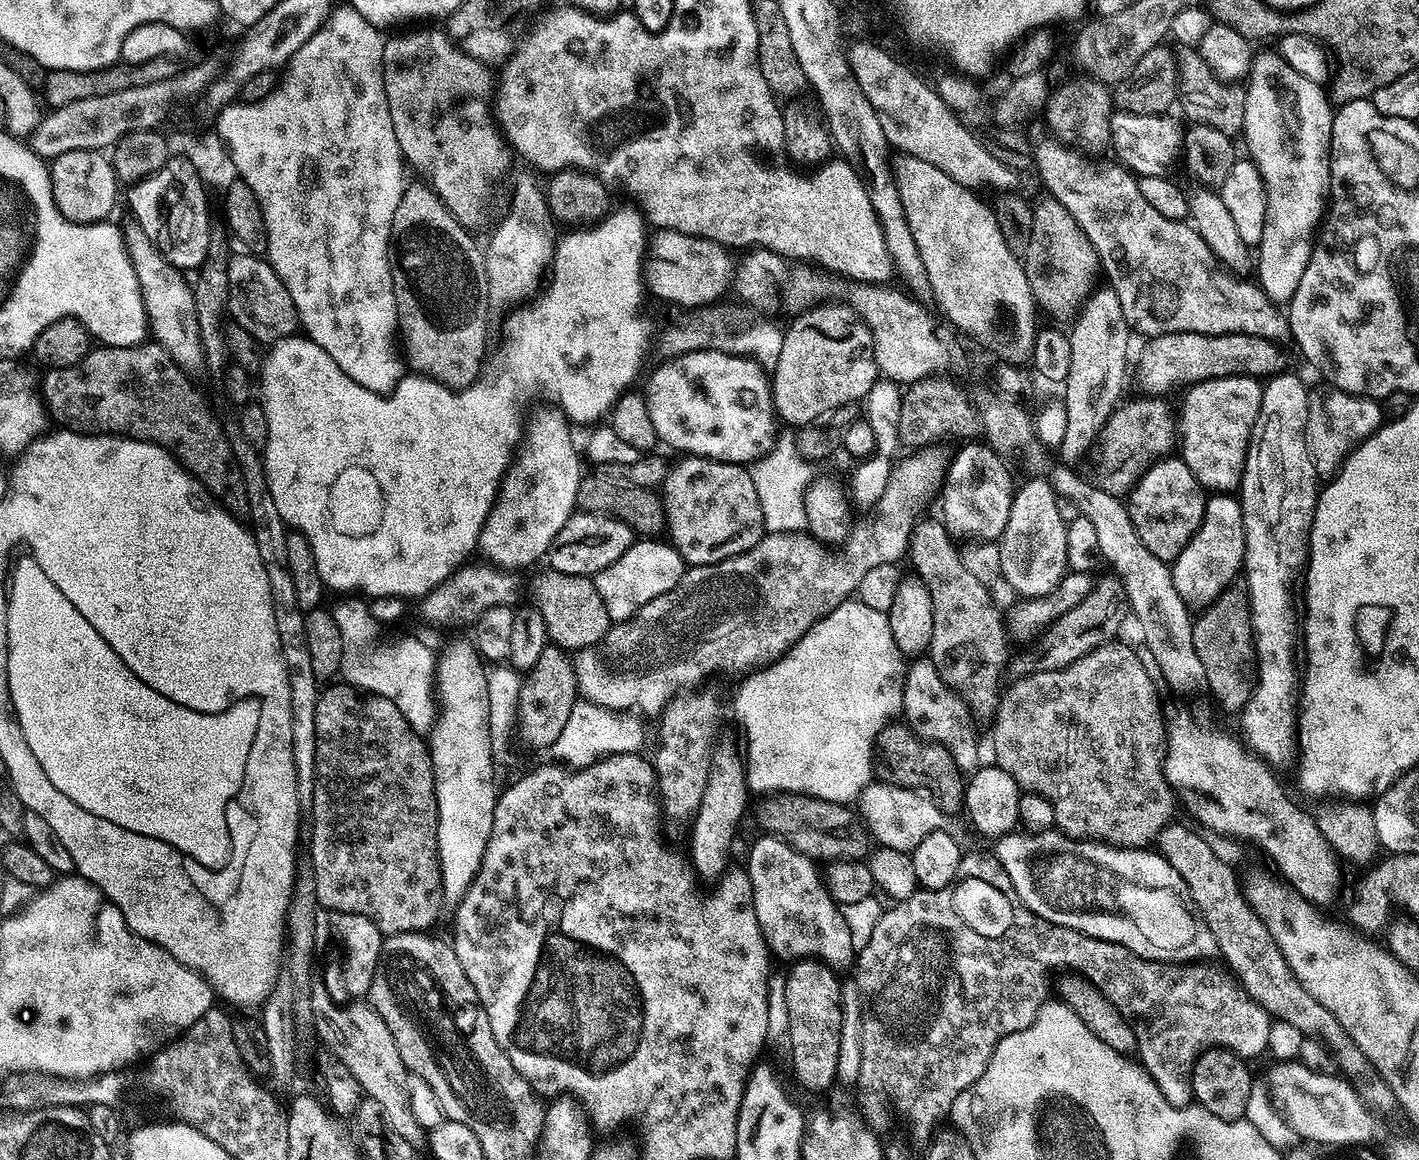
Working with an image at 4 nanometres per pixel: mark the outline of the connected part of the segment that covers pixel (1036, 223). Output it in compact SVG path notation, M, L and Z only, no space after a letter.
M1044 198L1040 205L1037 203L1033 207L1030 246L1026 246L1022 263L1026 278L1030 282L1032 297L1036 299L1037 305L1043 311L1045 308L1050 315L1057 316L1060 320L1069 319L1068 321L1071 321L1079 313L1084 303L1088 301L1089 296L1096 291L1098 287L1096 275L1099 277L1102 272L1100 259L1090 242L1090 238L1086 238L1086 234L1078 226L1078 222L1074 222L1074 218L1070 218L1066 206L1062 206L1051 198Z

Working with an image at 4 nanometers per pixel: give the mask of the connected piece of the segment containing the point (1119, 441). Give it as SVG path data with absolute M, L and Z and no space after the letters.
M1138 396L1138 399L1117 405L1108 416L1098 437L1100 462L1096 468L1095 485L1110 495L1122 498L1131 492L1140 476L1158 459L1167 457L1178 442L1178 418L1168 408L1167 399Z

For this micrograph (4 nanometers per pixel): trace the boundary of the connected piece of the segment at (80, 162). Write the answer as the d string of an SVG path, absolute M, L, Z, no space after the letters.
M70 150L50 160L52 197L57 210L75 224L99 224L107 221L116 204L118 181L112 161L100 150Z

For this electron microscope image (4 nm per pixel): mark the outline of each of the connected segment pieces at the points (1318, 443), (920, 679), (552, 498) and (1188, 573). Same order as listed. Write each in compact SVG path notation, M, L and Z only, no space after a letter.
M1313 387L1308 394L1306 446L1317 477L1331 478L1340 470L1346 457L1382 426L1382 408L1373 397L1355 396L1341 388Z
M916 658L907 665L904 674L903 723L912 729L913 734L930 744L957 746L964 744L972 736L970 713L964 699L958 692L941 684L940 675L931 659Z
M559 407L536 408L532 417L527 417L526 427L519 441L519 451L511 458L504 478L500 482L500 490L496 500L492 503L490 514L480 530L478 552L487 563L501 570L515 570L514 568L528 568L535 560L543 561L548 555L548 548L554 542L558 530L566 526L566 522L577 511L576 495L582 479L580 472L581 453L574 450L571 442L573 429L570 421Z
M1232 494L1209 495L1204 502L1204 517L1198 530L1192 535L1182 554L1178 554L1178 558L1170 564L1174 590L1178 590L1182 602L1192 610L1204 610L1214 603L1218 594L1232 587L1241 575L1245 550L1246 538L1239 499Z

